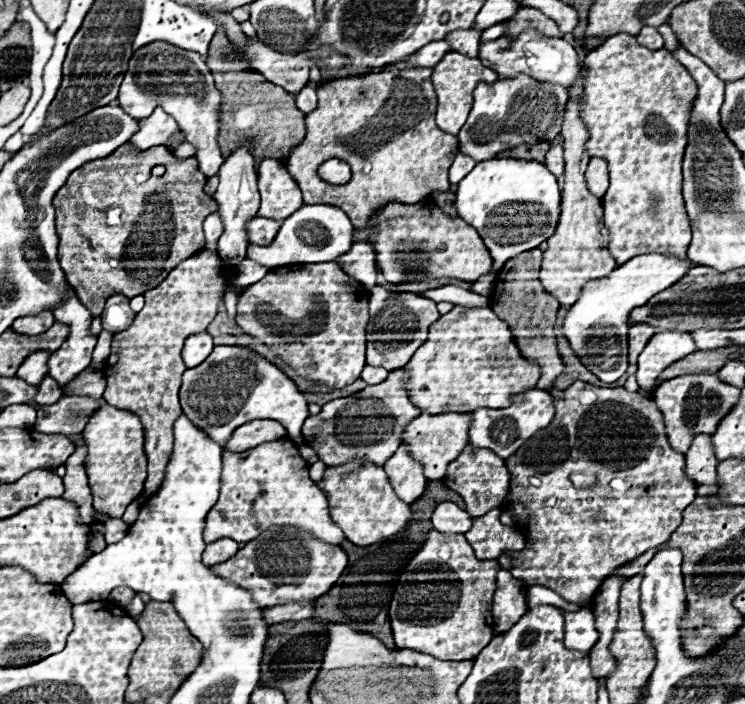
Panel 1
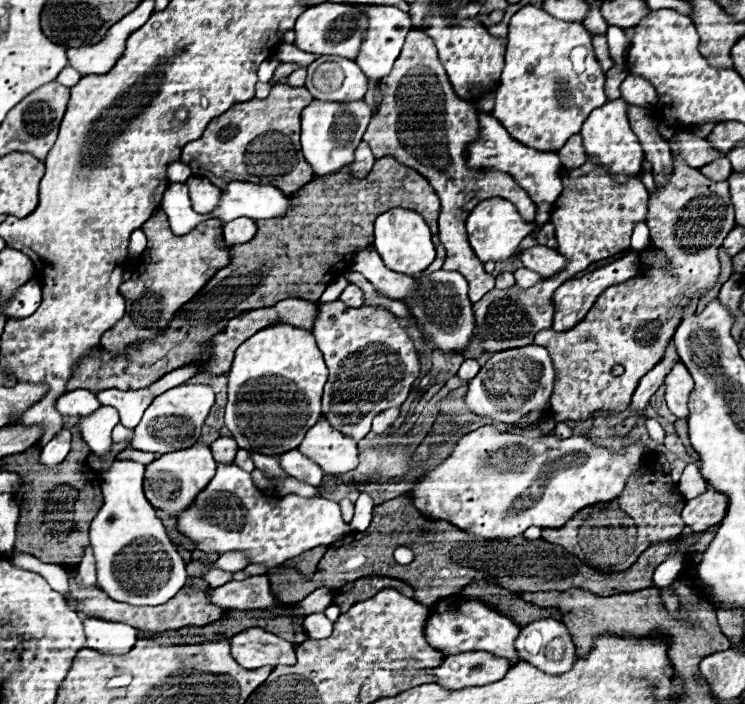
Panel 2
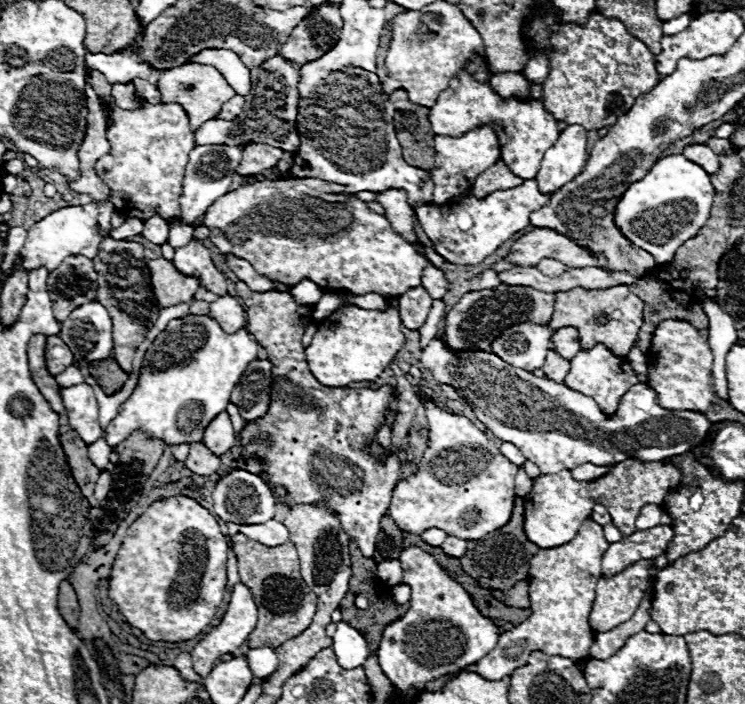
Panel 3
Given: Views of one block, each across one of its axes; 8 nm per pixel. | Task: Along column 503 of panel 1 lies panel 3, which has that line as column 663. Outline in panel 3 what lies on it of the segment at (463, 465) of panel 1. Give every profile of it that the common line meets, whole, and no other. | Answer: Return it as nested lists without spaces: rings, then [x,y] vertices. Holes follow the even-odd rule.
[[[638,458],[624,460],[622,464],[616,464],[606,476],[590,482],[590,494],[598,504],[606,504],[612,524],[624,534],[630,536],[634,528],[634,520],[638,518],[638,512],[644,504],[658,504],[662,506],[666,496],[676,490],[682,484],[682,470],[676,468],[670,460],[660,462],[642,462]]]

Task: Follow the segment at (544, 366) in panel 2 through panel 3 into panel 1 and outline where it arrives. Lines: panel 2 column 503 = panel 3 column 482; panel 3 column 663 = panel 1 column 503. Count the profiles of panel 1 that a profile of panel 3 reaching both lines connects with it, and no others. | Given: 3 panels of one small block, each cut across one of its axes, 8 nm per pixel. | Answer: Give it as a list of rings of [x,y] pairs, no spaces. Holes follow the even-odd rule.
[[[532,388],[522,394],[514,394],[512,404],[508,408],[500,410],[476,408],[472,412],[470,444],[476,448],[490,448],[492,452],[496,452],[496,456],[506,460],[524,444],[524,440],[532,438],[540,428],[546,428],[552,422],[552,416],[554,416],[554,398],[550,396],[550,392]]]

